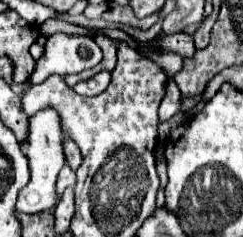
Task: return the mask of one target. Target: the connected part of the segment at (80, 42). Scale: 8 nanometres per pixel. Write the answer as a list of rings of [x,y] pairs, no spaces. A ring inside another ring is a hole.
[[[55,33],[47,39],[45,43],[45,53],[43,57],[37,61],[37,67],[33,71],[33,75],[29,78],[31,86],[35,83],[41,83],[45,81],[45,77],[57,73],[57,75],[69,75],[69,73],[79,73],[83,69],[89,69],[89,67],[95,67],[99,61],[103,59],[103,53],[101,53],[101,47],[93,41],[93,37],[89,35],[69,35],[69,33]]]

